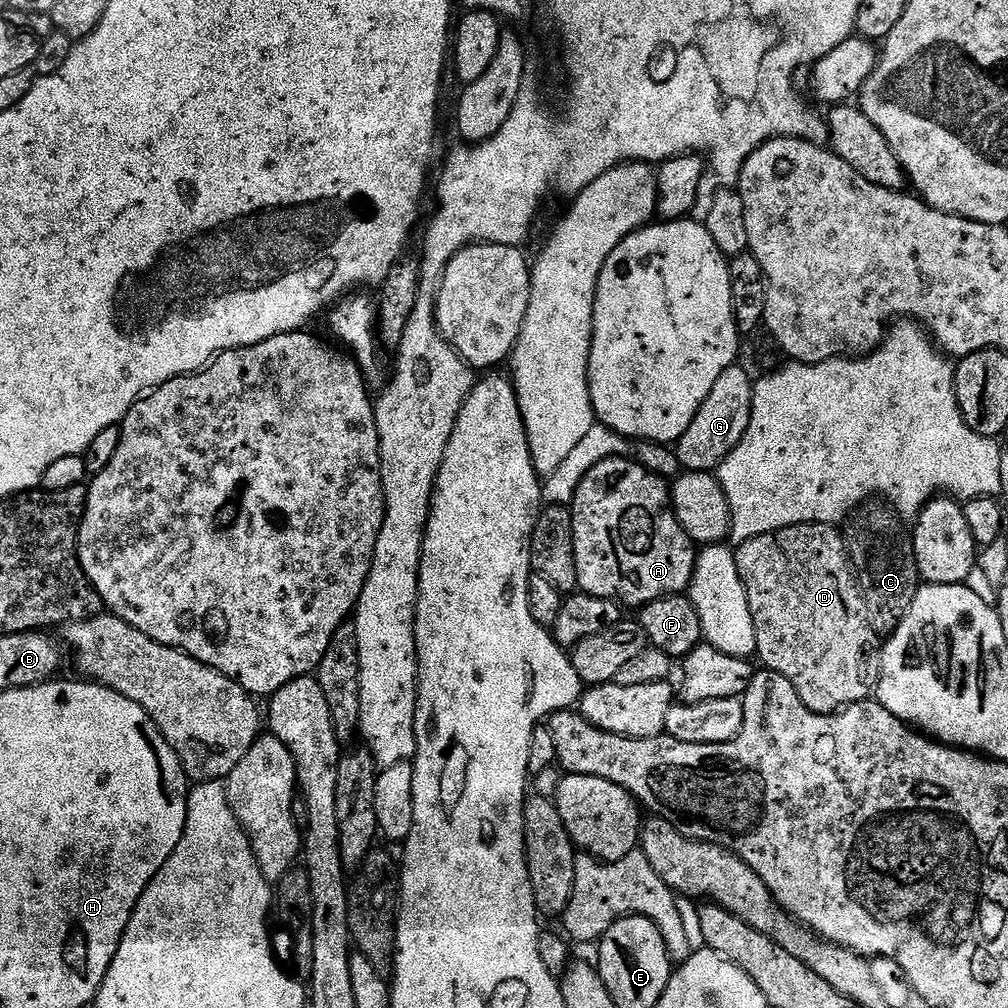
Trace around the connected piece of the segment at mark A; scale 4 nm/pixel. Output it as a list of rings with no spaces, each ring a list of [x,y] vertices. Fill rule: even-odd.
[[[628,456],[606,458],[606,462],[598,462],[598,466],[582,478],[582,486],[578,486],[570,507],[578,588],[583,595],[619,601],[624,606],[643,606],[663,596],[687,593],[696,569],[698,548],[674,514],[667,479],[656,476]]]

